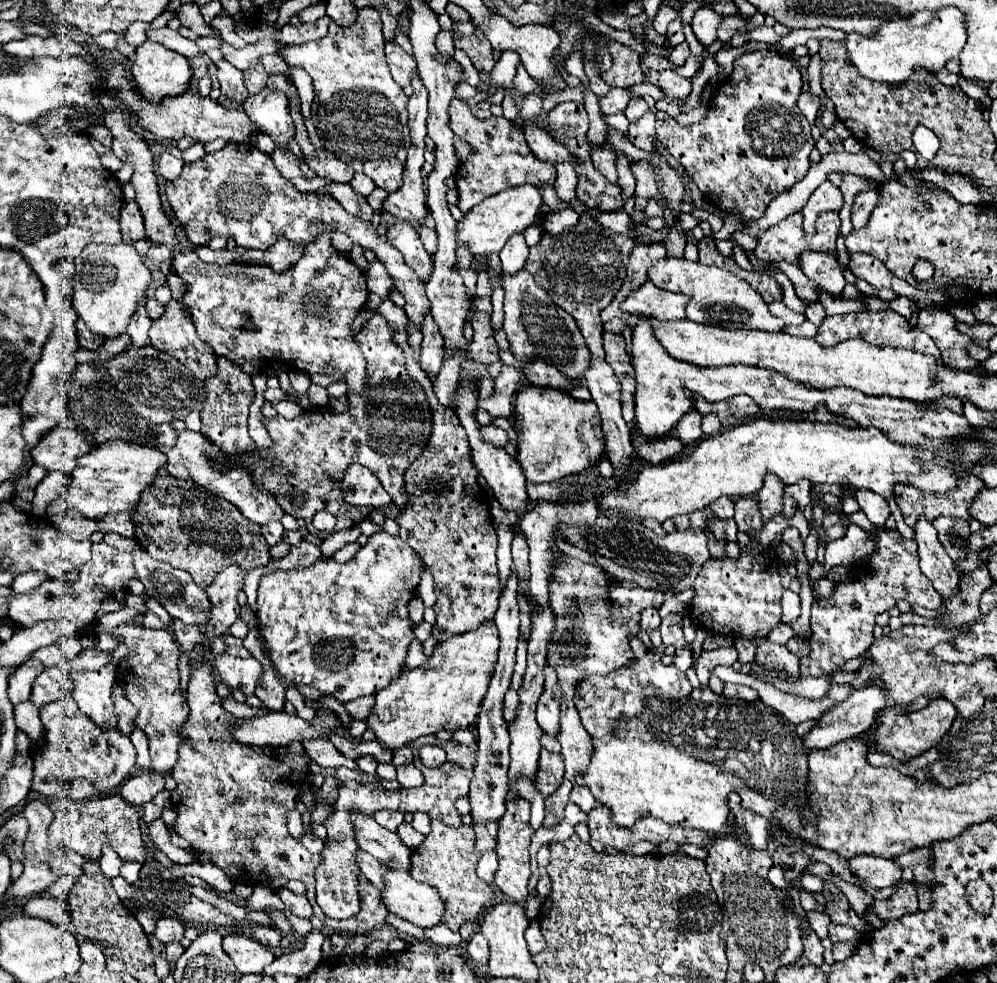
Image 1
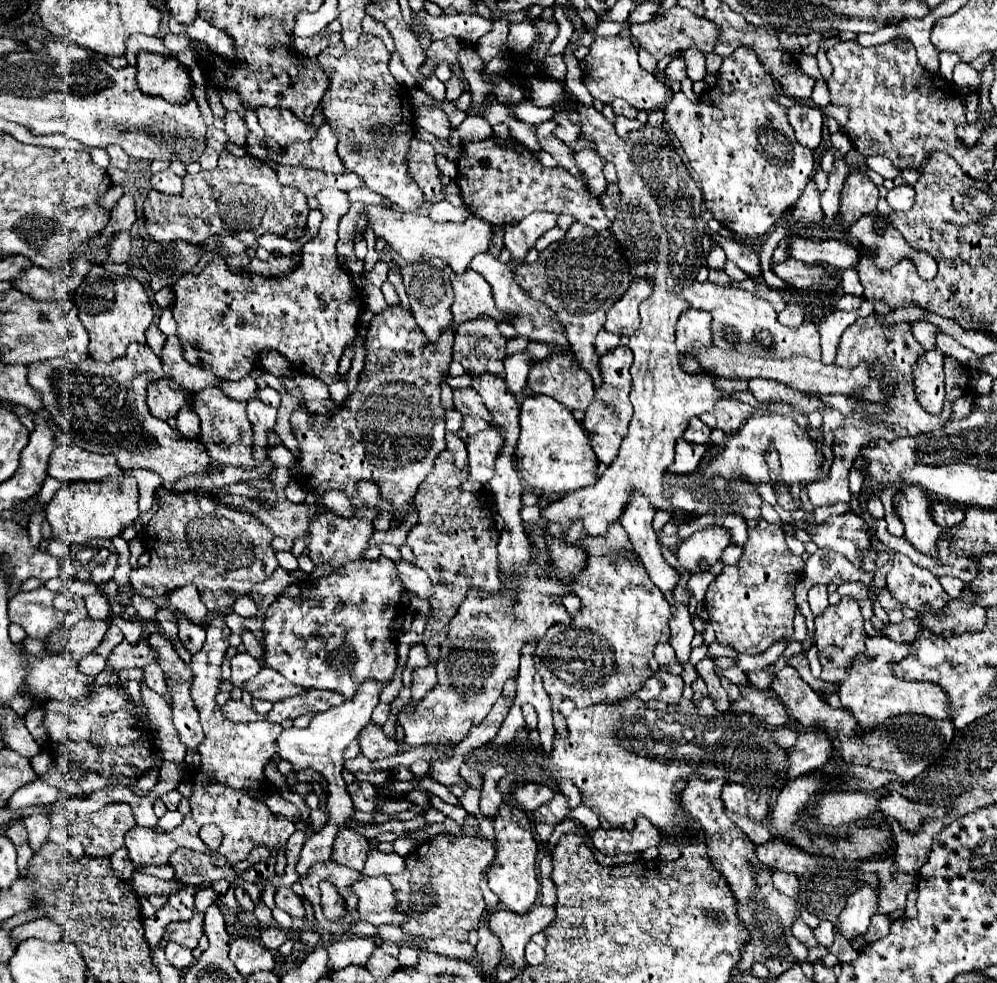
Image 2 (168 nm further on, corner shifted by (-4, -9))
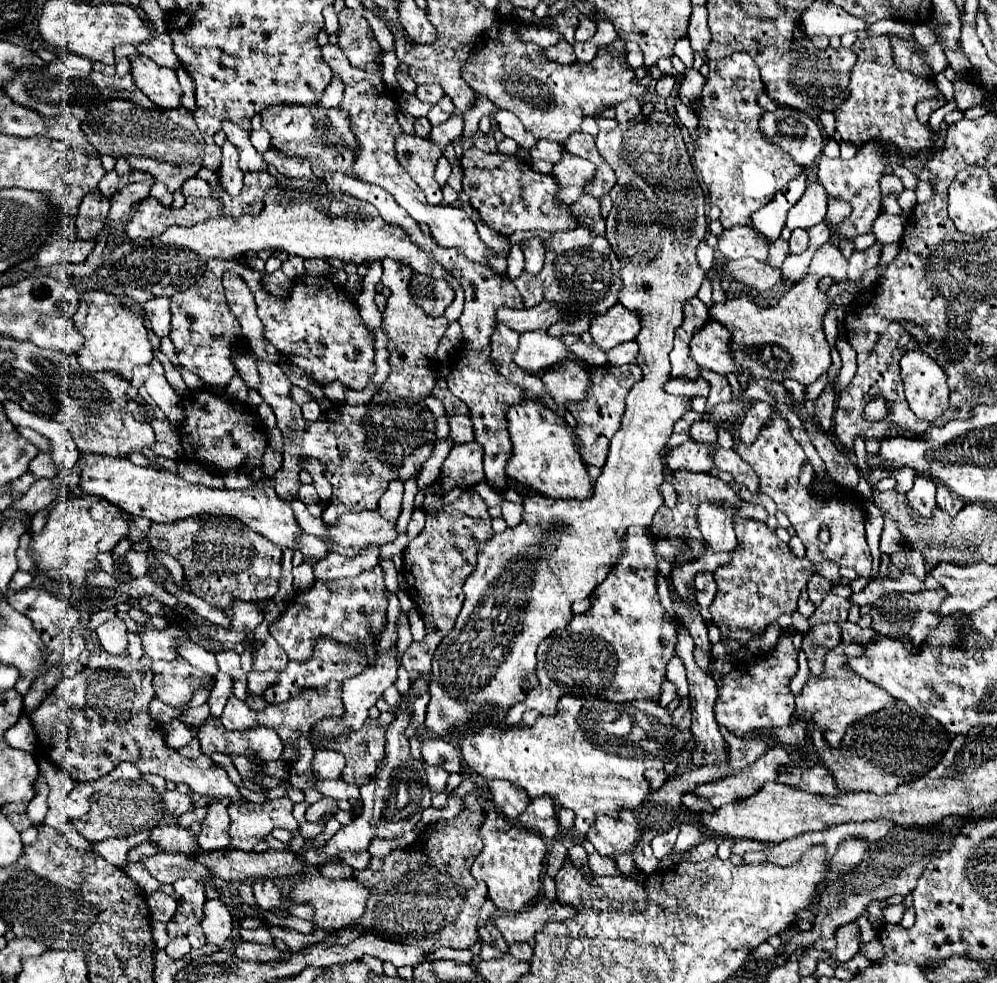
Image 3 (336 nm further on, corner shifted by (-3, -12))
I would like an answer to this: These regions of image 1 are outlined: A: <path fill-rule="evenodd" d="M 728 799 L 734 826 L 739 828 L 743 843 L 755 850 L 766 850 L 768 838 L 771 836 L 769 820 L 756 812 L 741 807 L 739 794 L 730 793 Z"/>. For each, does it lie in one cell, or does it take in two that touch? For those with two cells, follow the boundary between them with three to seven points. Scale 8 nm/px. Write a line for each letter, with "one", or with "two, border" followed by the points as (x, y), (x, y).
A: one

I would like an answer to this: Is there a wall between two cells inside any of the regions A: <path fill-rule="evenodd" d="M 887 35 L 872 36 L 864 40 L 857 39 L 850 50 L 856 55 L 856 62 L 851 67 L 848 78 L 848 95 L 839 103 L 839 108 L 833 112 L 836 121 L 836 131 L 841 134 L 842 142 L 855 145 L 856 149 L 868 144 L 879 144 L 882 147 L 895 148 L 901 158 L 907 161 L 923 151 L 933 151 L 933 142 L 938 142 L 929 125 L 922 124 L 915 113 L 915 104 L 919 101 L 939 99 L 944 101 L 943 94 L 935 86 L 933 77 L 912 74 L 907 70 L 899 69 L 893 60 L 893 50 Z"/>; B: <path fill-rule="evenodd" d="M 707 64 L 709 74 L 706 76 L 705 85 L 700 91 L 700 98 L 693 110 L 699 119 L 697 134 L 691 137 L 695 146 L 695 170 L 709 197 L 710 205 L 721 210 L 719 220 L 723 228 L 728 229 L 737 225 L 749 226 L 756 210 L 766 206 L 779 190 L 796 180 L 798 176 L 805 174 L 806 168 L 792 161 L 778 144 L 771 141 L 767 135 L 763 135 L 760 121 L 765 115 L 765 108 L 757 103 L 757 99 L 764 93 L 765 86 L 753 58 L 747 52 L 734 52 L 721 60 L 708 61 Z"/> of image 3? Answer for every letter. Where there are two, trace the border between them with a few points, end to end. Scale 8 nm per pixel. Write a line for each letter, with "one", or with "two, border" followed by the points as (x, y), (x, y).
A: one
B: one

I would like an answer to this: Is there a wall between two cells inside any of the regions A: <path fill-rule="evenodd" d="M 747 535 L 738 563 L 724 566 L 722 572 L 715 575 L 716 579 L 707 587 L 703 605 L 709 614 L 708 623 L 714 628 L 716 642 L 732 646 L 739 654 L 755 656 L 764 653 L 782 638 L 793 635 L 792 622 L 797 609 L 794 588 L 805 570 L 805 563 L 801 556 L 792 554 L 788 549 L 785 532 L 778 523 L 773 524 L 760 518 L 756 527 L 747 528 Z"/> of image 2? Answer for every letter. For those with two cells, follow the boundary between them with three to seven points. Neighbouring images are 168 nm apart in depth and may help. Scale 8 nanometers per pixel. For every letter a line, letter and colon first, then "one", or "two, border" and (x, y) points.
A: one

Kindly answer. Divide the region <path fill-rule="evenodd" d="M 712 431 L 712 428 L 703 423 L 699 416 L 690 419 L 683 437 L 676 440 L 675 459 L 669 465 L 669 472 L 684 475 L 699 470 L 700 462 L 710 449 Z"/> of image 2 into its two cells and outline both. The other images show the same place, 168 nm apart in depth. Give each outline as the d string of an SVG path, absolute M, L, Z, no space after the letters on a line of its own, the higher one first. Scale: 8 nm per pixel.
M699 416L690 419L686 431L683 436L686 441L697 444L709 444L712 428L700 420Z
M684 436L678 438L675 444L675 459L669 465L669 472L684 475L699 470L700 462L706 457L710 446L711 444L690 443Z

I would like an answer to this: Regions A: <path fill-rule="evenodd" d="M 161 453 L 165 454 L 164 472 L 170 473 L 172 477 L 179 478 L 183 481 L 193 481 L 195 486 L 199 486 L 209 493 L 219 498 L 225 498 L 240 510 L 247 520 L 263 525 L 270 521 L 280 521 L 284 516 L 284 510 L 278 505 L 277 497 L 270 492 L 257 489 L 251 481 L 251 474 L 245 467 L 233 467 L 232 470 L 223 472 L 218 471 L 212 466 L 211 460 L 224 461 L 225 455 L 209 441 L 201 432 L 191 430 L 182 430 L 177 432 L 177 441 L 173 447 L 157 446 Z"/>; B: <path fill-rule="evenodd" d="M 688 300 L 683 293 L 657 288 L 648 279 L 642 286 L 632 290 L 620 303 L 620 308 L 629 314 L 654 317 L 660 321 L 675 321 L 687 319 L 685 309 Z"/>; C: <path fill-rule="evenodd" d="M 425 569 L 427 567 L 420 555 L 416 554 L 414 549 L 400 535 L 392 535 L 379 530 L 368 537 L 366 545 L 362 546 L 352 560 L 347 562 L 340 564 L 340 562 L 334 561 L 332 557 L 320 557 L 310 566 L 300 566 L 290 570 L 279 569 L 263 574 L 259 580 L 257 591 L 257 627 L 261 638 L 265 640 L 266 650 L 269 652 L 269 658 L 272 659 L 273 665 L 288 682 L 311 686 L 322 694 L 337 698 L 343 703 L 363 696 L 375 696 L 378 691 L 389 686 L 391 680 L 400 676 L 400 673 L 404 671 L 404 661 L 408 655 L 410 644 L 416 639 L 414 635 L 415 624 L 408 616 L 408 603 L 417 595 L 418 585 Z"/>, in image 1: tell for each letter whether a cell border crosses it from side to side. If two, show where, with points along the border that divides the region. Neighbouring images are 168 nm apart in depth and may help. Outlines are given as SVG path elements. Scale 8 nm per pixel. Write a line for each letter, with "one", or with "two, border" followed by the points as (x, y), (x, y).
A: one
B: one
C: one

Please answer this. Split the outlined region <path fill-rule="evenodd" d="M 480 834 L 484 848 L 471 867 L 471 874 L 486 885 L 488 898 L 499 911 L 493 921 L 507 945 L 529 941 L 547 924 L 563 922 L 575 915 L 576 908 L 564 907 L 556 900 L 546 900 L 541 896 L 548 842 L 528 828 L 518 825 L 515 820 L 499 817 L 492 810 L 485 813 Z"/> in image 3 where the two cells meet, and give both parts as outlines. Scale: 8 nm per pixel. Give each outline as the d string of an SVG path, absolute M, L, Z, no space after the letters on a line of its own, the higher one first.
M492 810L485 813L480 834L484 848L471 867L472 876L484 882L488 898L491 898L499 912L518 913L529 908L542 893L548 842L528 828L518 825L515 820L499 817Z
M540 896L534 904L524 911L518 913L499 912L493 921L507 945L514 945L515 942L529 941L535 938L547 924L563 922L563 920L575 915L575 912L576 908L572 908L572 906L564 907L556 900L546 900L546 898Z

